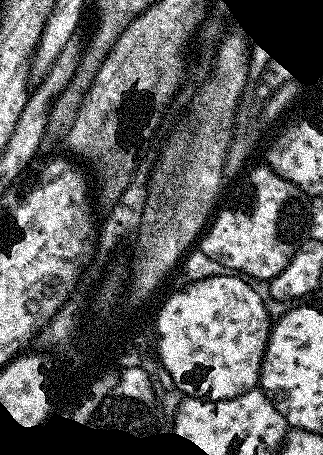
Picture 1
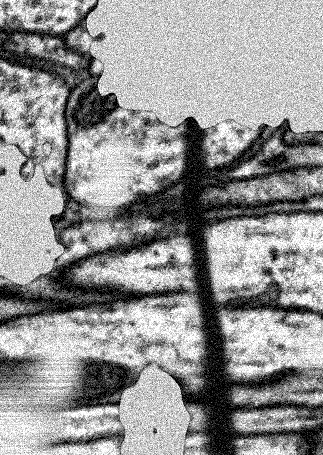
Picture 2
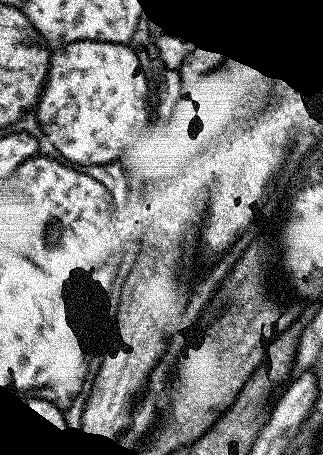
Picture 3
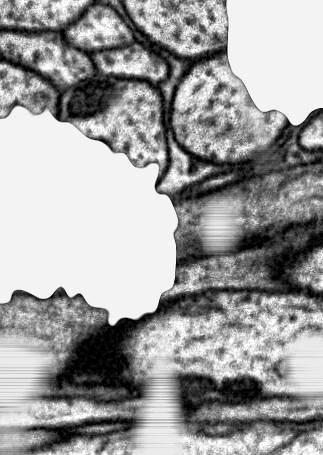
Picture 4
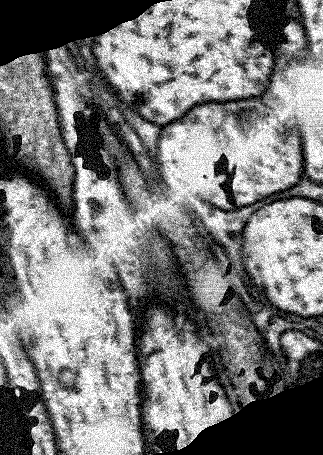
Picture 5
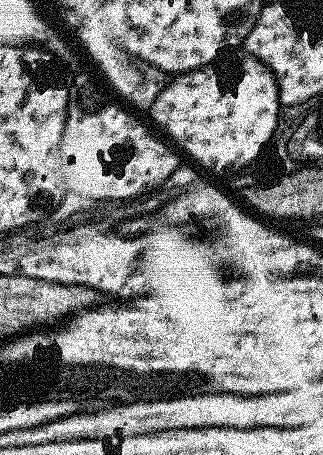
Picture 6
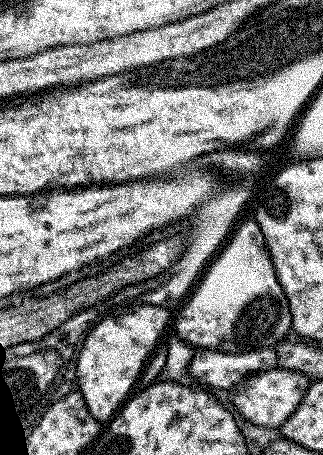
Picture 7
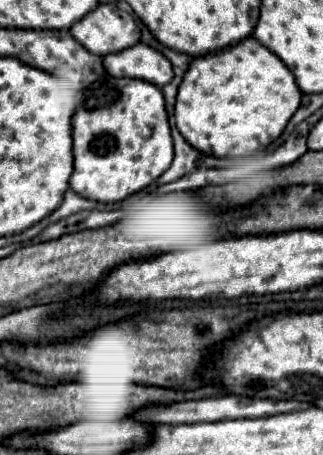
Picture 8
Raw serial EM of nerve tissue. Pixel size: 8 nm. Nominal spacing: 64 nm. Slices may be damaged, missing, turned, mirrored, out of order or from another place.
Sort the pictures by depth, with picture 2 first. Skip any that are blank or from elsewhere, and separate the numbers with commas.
2, 7, 6, 5, 4, 1, 3, 8

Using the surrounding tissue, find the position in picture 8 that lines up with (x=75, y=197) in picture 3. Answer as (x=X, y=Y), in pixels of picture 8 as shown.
(x=146, y=142)

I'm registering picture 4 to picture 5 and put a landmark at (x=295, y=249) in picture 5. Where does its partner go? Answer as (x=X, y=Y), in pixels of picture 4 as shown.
(x=222, y=113)

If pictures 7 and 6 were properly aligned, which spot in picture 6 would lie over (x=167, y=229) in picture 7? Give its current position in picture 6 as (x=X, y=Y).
(x=179, y=228)

